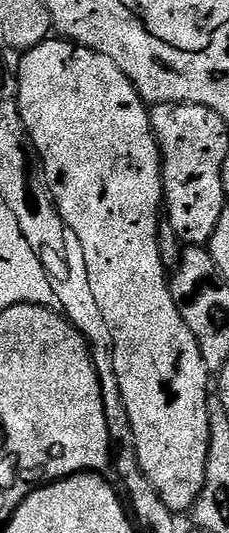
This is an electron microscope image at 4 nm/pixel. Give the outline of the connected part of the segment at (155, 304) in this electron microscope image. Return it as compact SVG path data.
M51 36L45 42L36 44L31 50L25 51L18 62L18 74L16 73L16 85L18 87L18 111L22 117L22 127L26 129L26 137L37 161L40 163L41 173L44 175L45 185L53 201L58 217L72 235L73 241L80 248L84 248L84 264L88 268L88 284L95 300L98 301L98 314L104 323L105 329L110 332L110 341L114 352L114 371L116 380L120 384L120 392L124 400L124 408L128 412L128 420L132 420L132 432L134 433L134 453L138 459L138 466L144 472L144 476L156 488L160 500L175 516L193 511L196 500L204 488L204 472L208 460L208 440L210 429L208 428L208 404L206 403L208 391L212 386L212 374L204 364L204 356L200 352L200 344L196 344L196 336L184 324L176 304L172 300L172 292L168 281L168 272L160 260L160 244L158 243L158 224L160 211L164 206L162 196L162 153L158 142L152 132L150 123L150 110L147 103L142 101L137 88L108 60L108 56L100 56L100 52L92 52L88 48L69 41L61 36Z

